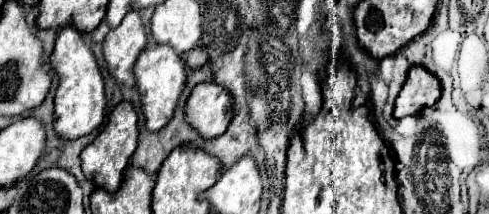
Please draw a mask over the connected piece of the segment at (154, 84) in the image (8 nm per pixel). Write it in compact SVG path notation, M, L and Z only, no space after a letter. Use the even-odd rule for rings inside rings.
M156 45L156 47L152 47L152 49L148 47L140 53L138 61L134 63L134 77L136 77L136 89L140 93L146 129L158 131L174 115L178 97L180 97L184 83L186 83L186 67L184 67L180 55L174 53L174 49L170 49L168 45Z

